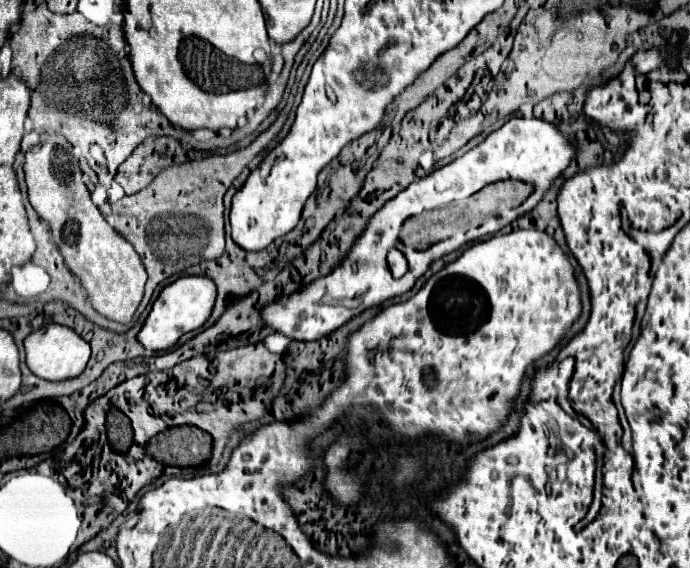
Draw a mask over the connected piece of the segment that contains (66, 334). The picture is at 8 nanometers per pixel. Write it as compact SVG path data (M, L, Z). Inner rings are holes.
M48 324L28 334L24 340L28 368L44 380L66 380L84 372L90 358L90 344L72 328L62 324Z

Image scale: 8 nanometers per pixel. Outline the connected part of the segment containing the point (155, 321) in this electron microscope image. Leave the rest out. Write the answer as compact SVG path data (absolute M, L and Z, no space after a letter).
M202 276L178 278L176 282L168 284L156 298L142 330L138 332L138 342L152 352L160 352L174 346L182 334L200 328L208 320L214 300L216 300L216 286L210 278L202 278Z

